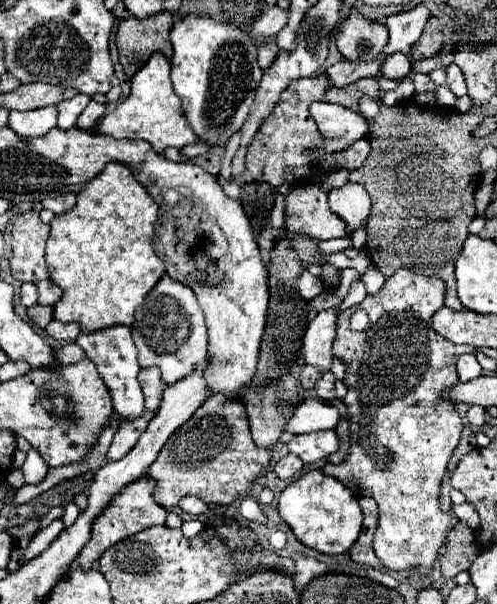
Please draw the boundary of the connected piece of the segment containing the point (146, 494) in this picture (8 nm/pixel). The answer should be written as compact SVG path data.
M144 475L144 479L140 479L138 483L132 483L132 487L126 487L124 491L120 491L120 495L116 495L116 499L108 505L108 511L104 511L104 515L100 515L100 519L92 525L92 539L88 541L88 547L84 547L84 551L80 551L80 555L76 557L76 563L70 567L74 569L92 569L92 563L100 559L100 555L116 545L120 539L126 539L138 531L144 531L152 525L164 525L166 521L166 509L160 507L154 499L152 499L152 491L154 491L154 481Z

